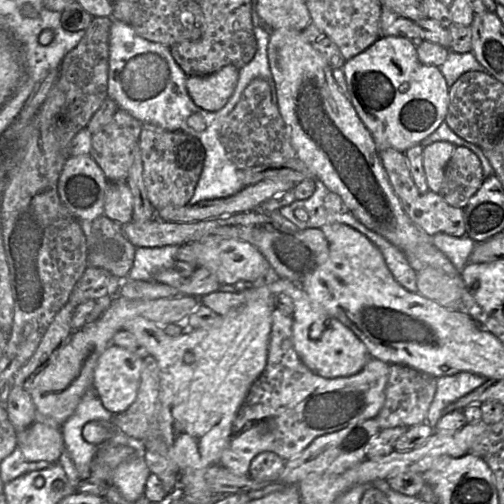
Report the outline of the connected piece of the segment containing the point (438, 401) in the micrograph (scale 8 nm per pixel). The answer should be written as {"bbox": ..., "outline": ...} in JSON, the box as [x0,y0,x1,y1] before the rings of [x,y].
{"bbox":[425,372,485,427],"outline":[[[459,372],[436,378],[436,391],[425,422],[431,427],[436,427],[449,405],[478,388],[485,381],[485,377],[471,372]]]}

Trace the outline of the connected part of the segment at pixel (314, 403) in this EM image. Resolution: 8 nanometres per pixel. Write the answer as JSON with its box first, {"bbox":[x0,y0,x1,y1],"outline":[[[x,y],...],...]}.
{"bbox":[220,309,389,476],"outline":[[[275,309],[269,340],[267,364],[249,393],[233,423],[232,434],[224,449],[220,466],[238,476],[249,476],[252,460],[264,451],[271,451],[289,461],[304,451],[317,437],[333,433],[360,421],[375,418],[385,401],[389,364],[379,359],[369,359],[362,370],[352,376],[325,378],[311,371],[299,358],[292,341],[292,315]]]}

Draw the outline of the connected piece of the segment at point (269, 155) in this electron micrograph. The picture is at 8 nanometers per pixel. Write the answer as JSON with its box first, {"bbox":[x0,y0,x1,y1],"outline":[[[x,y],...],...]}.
{"bbox":[220,78,296,169],"outline":[[[253,78],[223,124],[224,132],[220,134],[220,140],[228,157],[239,169],[283,164],[296,158],[290,131],[279,111],[276,89],[272,82]]]}

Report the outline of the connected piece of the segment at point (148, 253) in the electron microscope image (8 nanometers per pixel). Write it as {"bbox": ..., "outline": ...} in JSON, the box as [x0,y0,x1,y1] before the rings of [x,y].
{"bbox":[123,246,179,283],"outline":[[[179,246],[135,247],[133,265],[123,283],[126,281],[150,281],[161,270],[173,268]]]}

